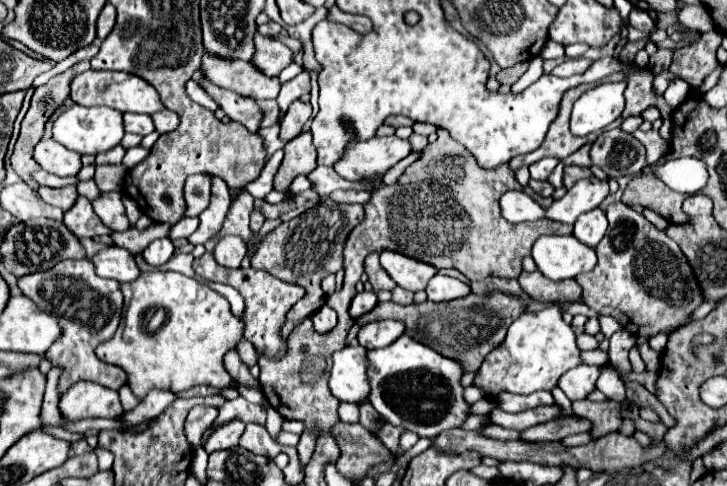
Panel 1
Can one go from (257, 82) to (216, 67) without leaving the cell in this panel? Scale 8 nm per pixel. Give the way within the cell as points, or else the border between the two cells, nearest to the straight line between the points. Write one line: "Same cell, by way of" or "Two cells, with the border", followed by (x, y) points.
Same cell, by way of (237, 76)

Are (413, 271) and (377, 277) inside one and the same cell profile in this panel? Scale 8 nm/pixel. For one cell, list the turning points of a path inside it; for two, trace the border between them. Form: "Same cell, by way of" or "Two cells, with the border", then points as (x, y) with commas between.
Two cells, with the border (380, 253), (379, 259), (382, 268), (388, 273), (388, 276), (390, 276), (390, 278), (392, 278), (392, 280), (396, 282), (397, 285)

